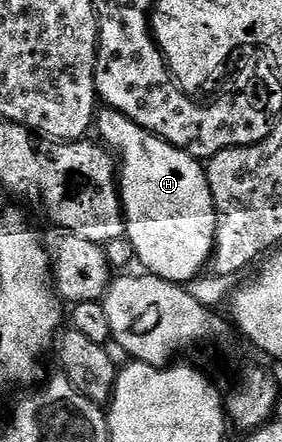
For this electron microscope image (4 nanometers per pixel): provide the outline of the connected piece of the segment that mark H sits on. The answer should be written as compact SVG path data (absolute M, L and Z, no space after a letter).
M102 109L96 115L95 130L96 133L101 133L100 141L115 152L119 159L119 189L121 207L125 209L125 233L134 248L136 261L141 261L148 273L163 280L189 284L204 266L206 269L207 263L212 259L217 227L217 213L205 175L205 166L187 152L144 130L118 110Z

